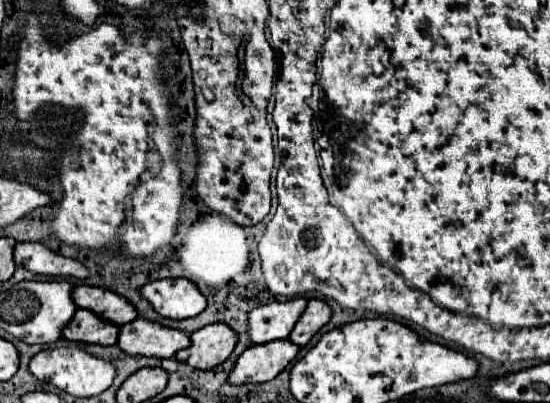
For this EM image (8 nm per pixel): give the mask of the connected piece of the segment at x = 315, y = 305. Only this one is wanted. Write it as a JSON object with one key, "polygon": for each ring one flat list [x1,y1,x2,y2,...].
{"polygon":[[310,299,302,317,294,325,290,339,296,345,304,347,330,321,330,315,332,315,332,309,322,299]]}

